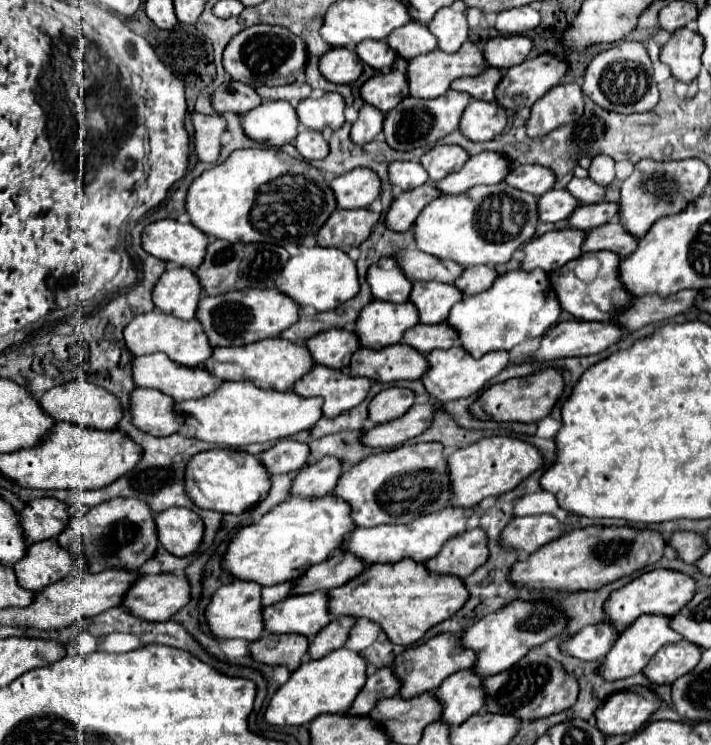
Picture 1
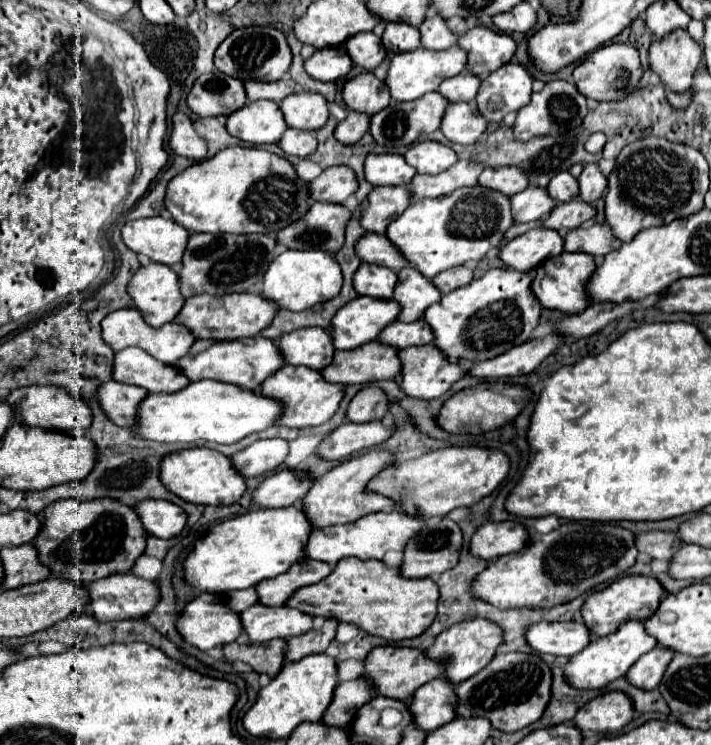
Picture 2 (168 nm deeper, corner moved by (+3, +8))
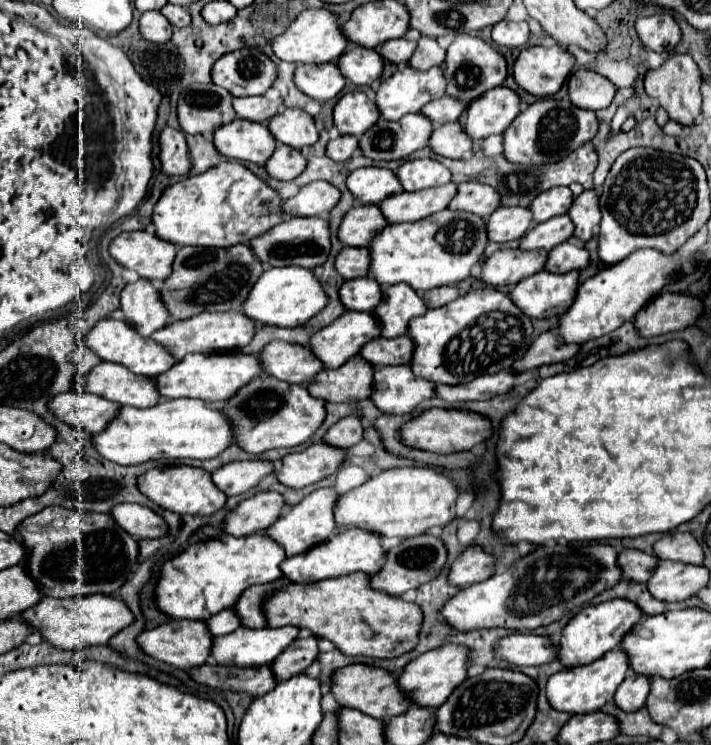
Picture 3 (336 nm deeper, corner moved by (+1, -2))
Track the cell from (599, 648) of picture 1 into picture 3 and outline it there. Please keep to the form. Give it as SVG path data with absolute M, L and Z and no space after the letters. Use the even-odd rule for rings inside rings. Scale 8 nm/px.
M514 632L496 644L496 654L516 666L540 666L558 658L558 642L550 636Z

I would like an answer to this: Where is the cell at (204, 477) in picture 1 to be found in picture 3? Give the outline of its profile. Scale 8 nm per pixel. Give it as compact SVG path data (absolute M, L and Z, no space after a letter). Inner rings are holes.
M176 464L176 466L166 466L166 468L152 468L146 474L138 478L140 490L154 500L158 506L176 512L180 516L192 514L192 516L210 516L218 510L224 508L226 504L226 494L222 494L214 482L210 482L210 472L204 468L196 466L186 466L186 464Z

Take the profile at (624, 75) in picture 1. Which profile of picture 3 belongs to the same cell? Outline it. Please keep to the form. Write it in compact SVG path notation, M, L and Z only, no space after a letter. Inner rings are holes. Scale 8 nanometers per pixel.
M578 70L568 80L568 98L578 108L602 110L608 108L618 92L618 86L594 70Z

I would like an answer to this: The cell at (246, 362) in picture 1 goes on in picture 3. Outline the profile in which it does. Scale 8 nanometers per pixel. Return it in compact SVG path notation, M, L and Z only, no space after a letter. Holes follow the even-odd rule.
M224 352L224 354L186 354L182 362L172 366L166 374L160 374L156 378L158 392L164 398L200 398L208 402L226 402L246 382L252 382L254 378L262 376L262 364L258 362L258 356L242 354L242 352Z

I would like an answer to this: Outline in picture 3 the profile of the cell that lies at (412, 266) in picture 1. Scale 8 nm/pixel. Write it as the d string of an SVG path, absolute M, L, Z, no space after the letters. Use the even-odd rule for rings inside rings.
M344 246L336 258L336 270L348 280L368 276L370 274L370 250Z

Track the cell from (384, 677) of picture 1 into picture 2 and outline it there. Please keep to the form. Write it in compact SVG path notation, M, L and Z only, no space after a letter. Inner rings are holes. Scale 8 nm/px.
M356 678L352 682L342 682L336 686L336 696L332 698L332 708L324 712L324 724L348 728L356 708L366 704L374 696L372 686L364 678Z

